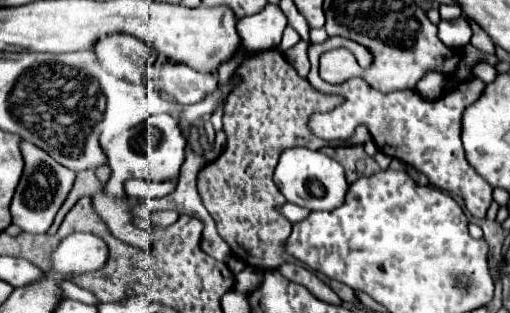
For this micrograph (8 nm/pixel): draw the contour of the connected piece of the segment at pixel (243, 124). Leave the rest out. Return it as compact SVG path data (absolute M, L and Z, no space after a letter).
M266 50L248 58L234 74L240 78L240 84L234 88L234 92L228 96L226 104L222 106L226 146L218 156L218 160L204 166L202 172L198 174L198 190L206 210L216 220L220 236L226 238L234 256L258 270L276 270L280 264L296 262L296 260L284 250L284 232L288 236L292 232L292 224L276 212L276 206L284 204L286 198L282 196L282 192L272 180L274 168L278 164L280 154L286 148L306 146L312 150L320 150L324 146L334 146L334 144L328 144L326 140L318 140L312 134L308 134L306 124L310 114L328 112L328 110L334 110L334 106L342 104L342 96L318 94L318 90L314 90L306 78L298 76L298 72L290 66L290 62L286 62L280 50Z

